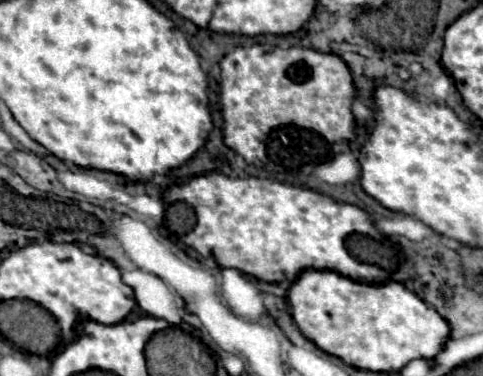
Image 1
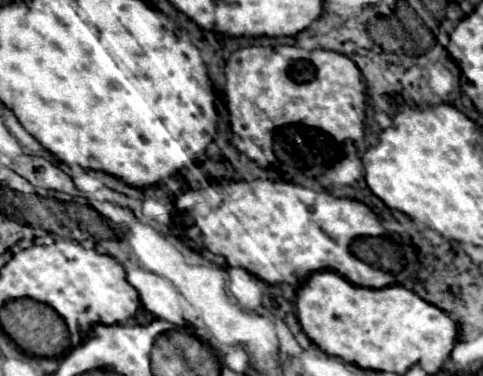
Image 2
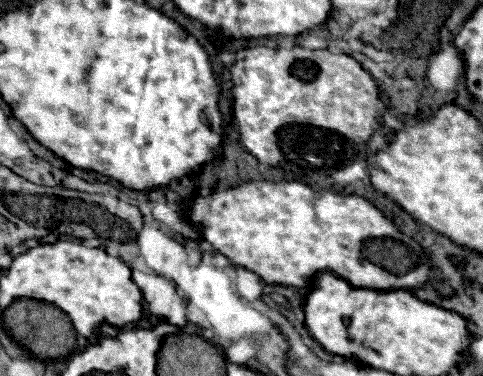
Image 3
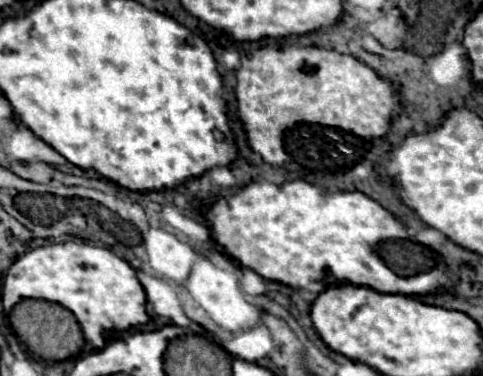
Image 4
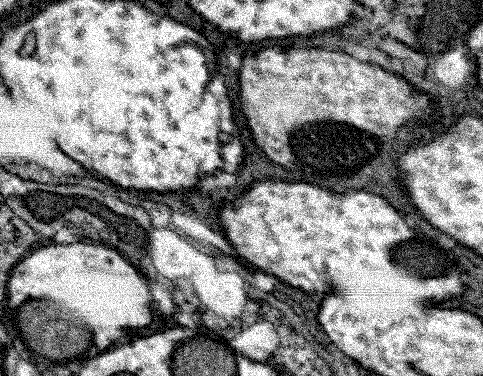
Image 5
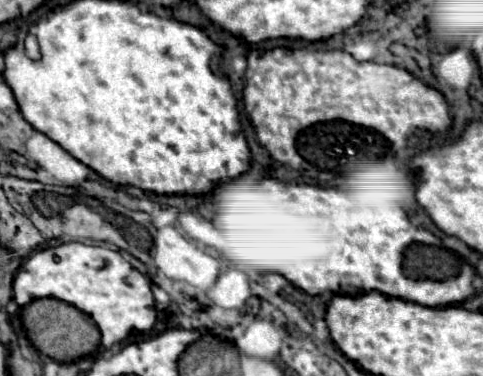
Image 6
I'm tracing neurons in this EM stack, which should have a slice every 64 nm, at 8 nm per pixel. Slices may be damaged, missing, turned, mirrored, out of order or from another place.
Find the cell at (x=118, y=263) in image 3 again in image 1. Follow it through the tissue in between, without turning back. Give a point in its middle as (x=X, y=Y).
(x=76, y=287)

